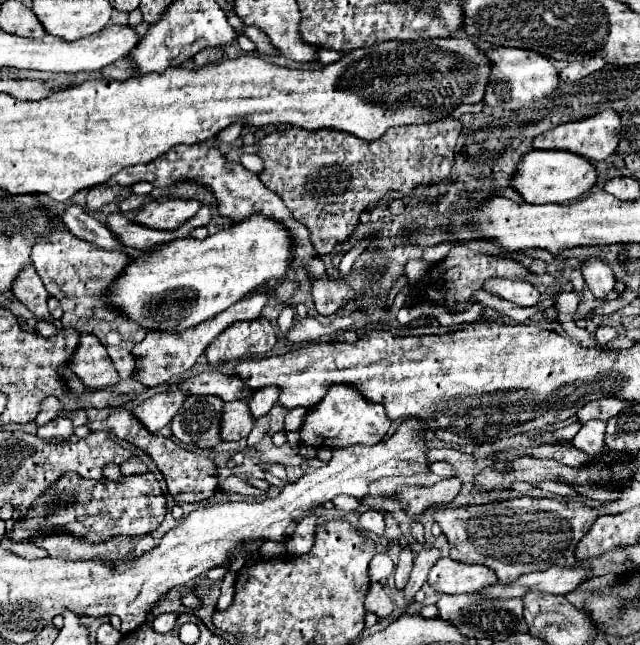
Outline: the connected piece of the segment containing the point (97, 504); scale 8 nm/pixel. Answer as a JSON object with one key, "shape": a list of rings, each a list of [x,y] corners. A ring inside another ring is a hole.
{"shape":[[[144,473],[144,475],[130,475],[124,481],[88,481],[82,479],[80,475],[66,475],[64,477],[64,485],[60,485],[58,489],[64,489],[68,493],[68,497],[72,497],[72,505],[66,505],[62,509],[62,517],[54,517],[54,515],[44,515],[38,511],[38,507],[34,507],[28,515],[26,521],[22,523],[14,523],[12,527],[12,535],[10,541],[22,541],[26,537],[36,535],[38,531],[46,531],[46,529],[58,529],[60,531],[72,531],[78,537],[84,537],[90,543],[100,543],[110,539],[112,535],[146,535],[152,533],[160,527],[160,523],[164,521],[166,515],[166,497],[160,489],[160,483],[156,481],[154,473]]]}

